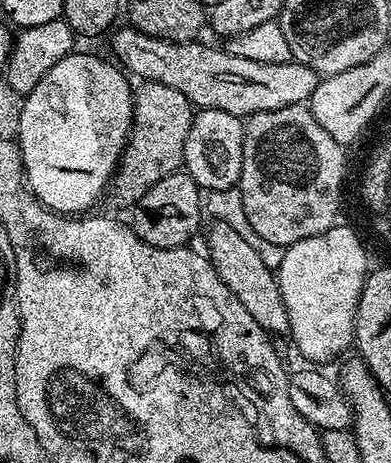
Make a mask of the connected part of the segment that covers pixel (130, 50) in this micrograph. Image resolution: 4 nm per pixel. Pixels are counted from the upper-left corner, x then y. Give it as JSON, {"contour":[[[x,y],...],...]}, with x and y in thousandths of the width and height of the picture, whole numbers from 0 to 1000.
{"contour":[[[340,56],[320,58],[304,58],[279,80],[292,102],[289,127],[335,166],[355,164],[355,175],[376,181],[409,177],[419,186],[440,186],[440,194],[460,194],[460,203],[471,203],[471,212],[481,212],[481,220],[506,238],[573,238],[596,251],[634,255],[675,238],[783,225],[818,171],[813,158],[760,134],[645,134],[645,125],[614,125],[568,99],[535,104],[519,91],[430,91],[389,73],[368,73]]]}

